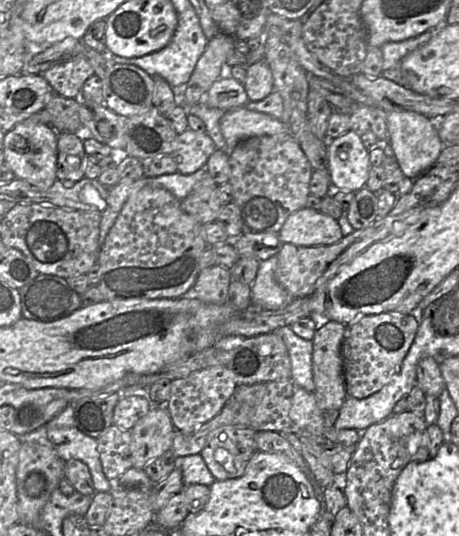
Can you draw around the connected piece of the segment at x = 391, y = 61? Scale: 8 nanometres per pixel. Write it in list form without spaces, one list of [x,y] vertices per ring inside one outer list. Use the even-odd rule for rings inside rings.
[[[429,29],[424,33],[398,42],[387,42],[381,46],[383,56],[383,70],[381,76],[399,85],[405,85],[401,73],[402,60],[412,51],[424,45],[431,39],[435,29]]]

